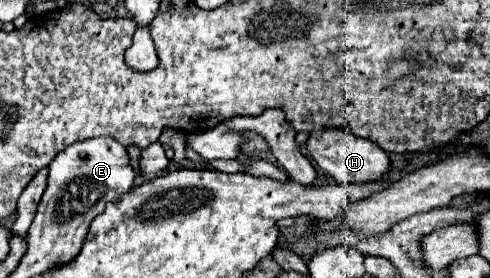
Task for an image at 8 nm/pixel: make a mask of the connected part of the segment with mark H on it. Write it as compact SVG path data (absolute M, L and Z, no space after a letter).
M331 128L317 134L311 134L307 140L307 150L317 162L319 168L323 168L329 176L335 176L341 184L373 184L383 182L383 178L389 174L389 158L387 154L373 142L361 140L351 136L347 130Z

